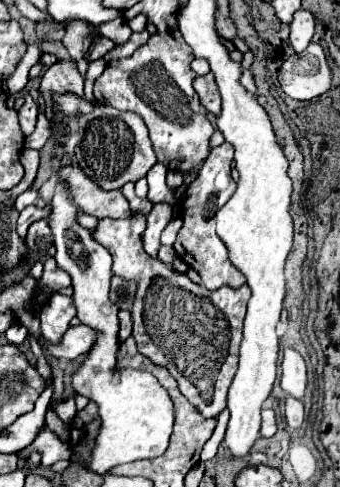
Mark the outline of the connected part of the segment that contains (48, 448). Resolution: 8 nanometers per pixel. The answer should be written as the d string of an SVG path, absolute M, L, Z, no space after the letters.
M47 427L41 431L41 435L31 443L31 447L27 447L17 453L21 457L29 457L32 453L39 453L41 455L41 463L45 467L65 459L69 461L71 459L71 449L67 443L61 443Z

